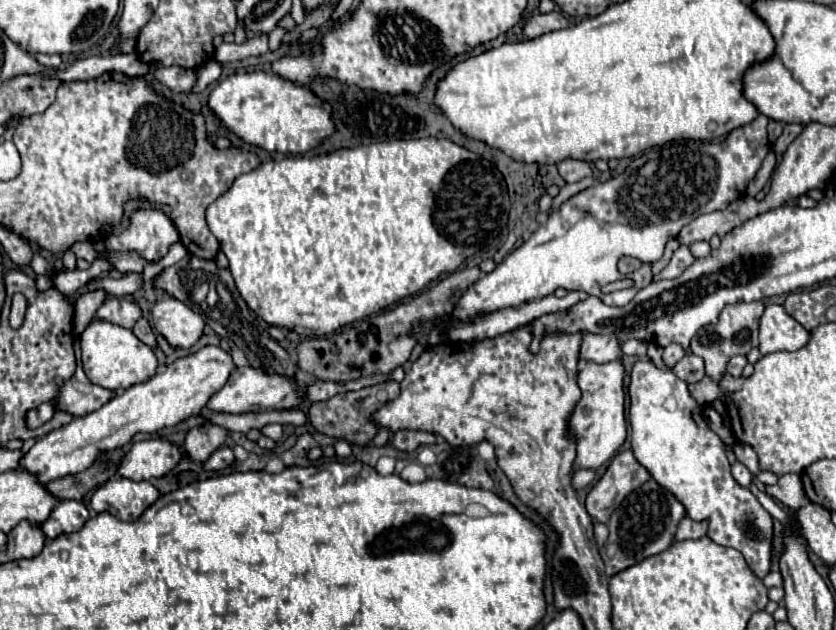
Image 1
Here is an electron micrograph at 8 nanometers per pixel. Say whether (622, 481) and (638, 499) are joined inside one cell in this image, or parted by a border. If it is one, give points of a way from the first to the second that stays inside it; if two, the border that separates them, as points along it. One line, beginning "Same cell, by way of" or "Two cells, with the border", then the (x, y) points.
Two cells, with the border (607, 523), (611, 514), (633, 490), (640, 488), (647, 480), (652, 479)

